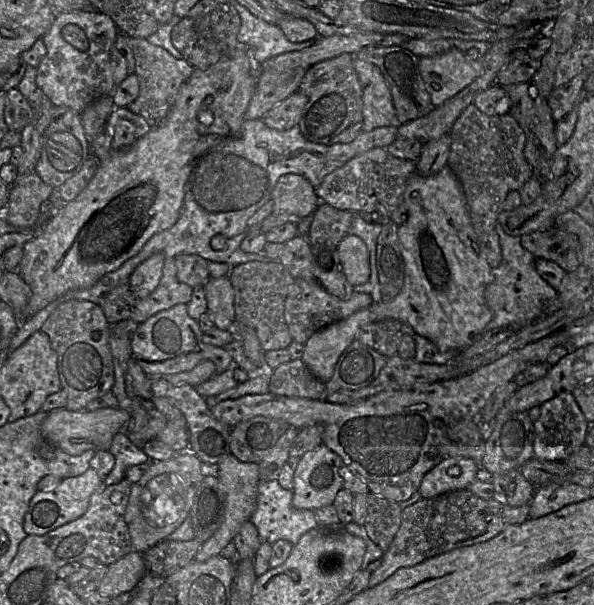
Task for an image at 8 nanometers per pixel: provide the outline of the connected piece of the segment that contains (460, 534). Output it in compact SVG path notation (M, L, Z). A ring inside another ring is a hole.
M465 489L423 498L403 509L399 530L381 558L380 565L371 573L368 588L383 582L400 568L416 565L456 548L485 542L506 526L528 520L529 511L528 504L512 507L500 498L482 499Z

